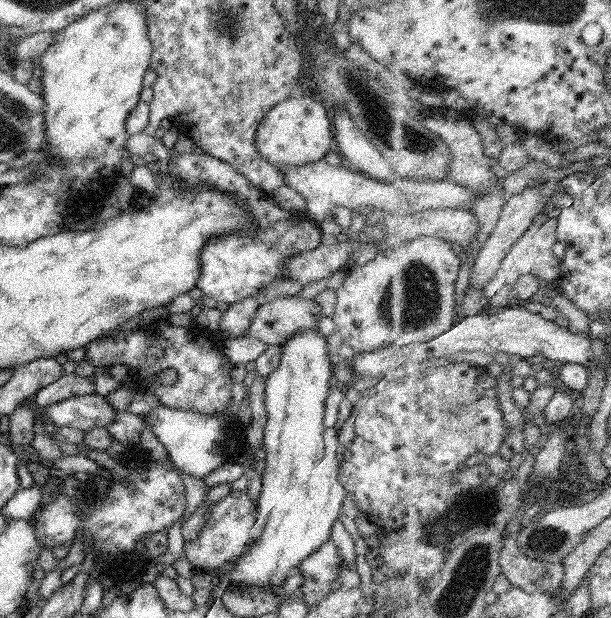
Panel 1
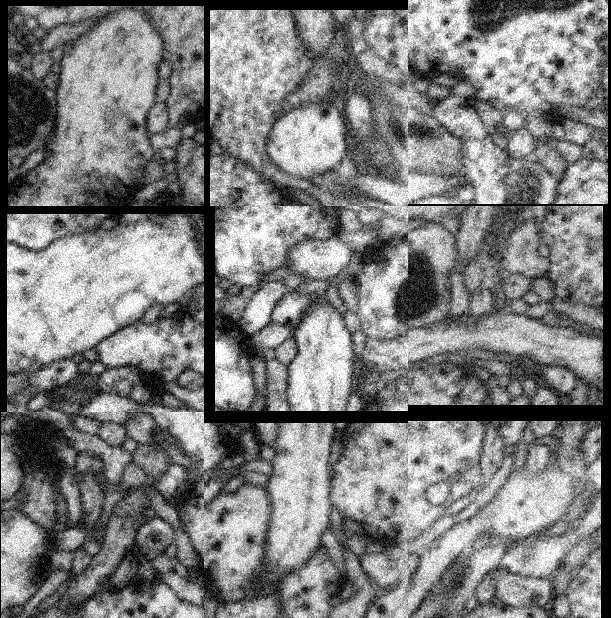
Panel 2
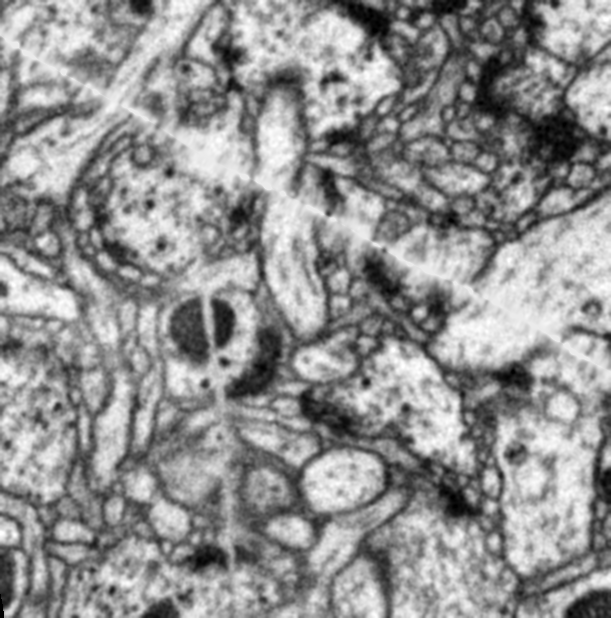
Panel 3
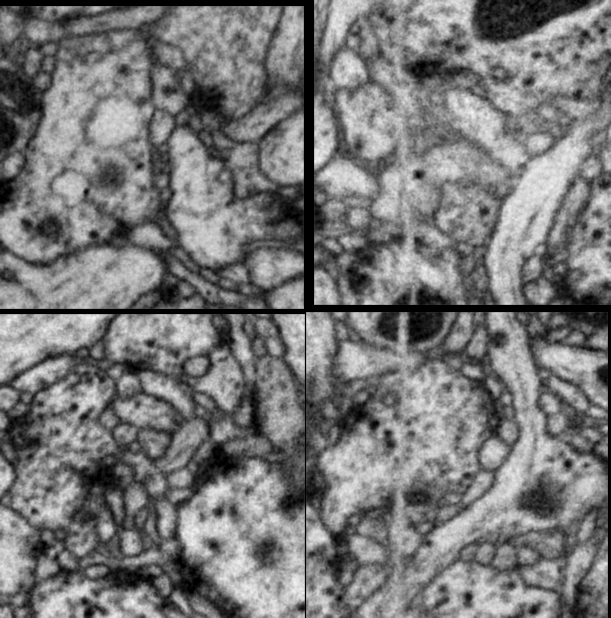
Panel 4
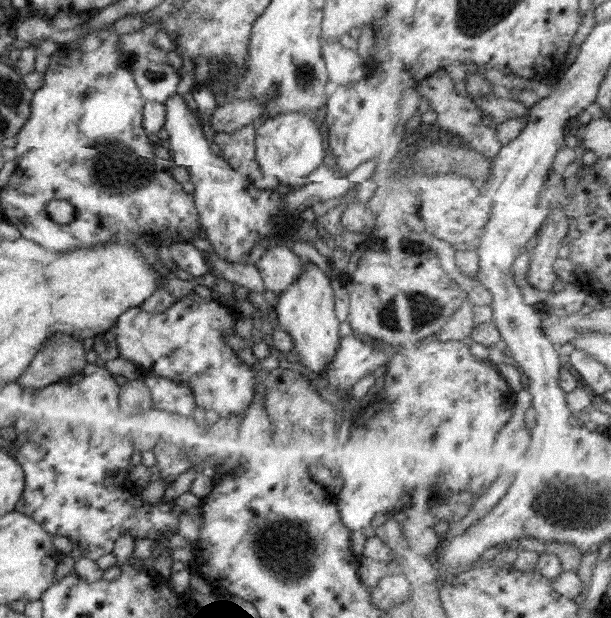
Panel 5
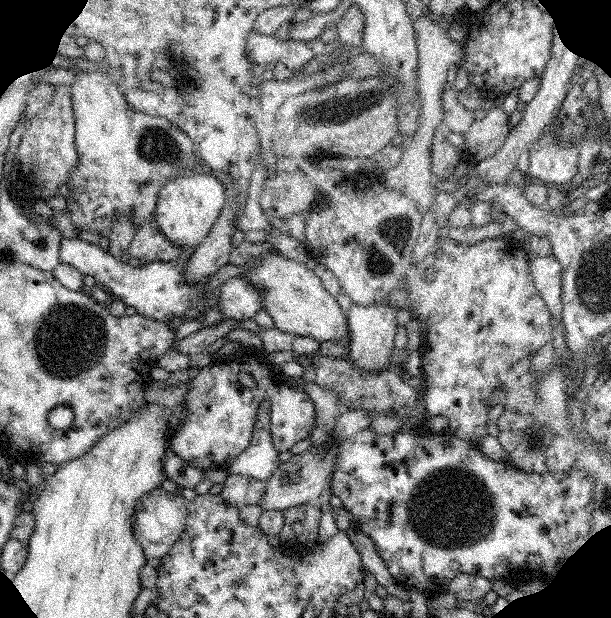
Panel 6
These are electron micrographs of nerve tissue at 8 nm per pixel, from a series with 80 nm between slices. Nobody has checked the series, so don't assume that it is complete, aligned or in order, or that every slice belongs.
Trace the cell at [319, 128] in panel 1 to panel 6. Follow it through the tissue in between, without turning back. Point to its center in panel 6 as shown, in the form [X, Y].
[188, 208]

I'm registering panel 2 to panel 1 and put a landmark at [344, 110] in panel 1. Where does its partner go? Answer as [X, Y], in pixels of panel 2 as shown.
[358, 111]

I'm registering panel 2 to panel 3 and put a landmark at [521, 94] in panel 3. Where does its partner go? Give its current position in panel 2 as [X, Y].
[61, 488]

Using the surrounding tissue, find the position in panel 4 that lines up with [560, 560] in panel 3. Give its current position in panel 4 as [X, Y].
[90, 37]

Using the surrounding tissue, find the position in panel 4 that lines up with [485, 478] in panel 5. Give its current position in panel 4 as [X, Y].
[461, 481]

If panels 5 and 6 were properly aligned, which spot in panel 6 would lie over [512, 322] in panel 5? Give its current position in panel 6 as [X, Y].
[467, 185]

